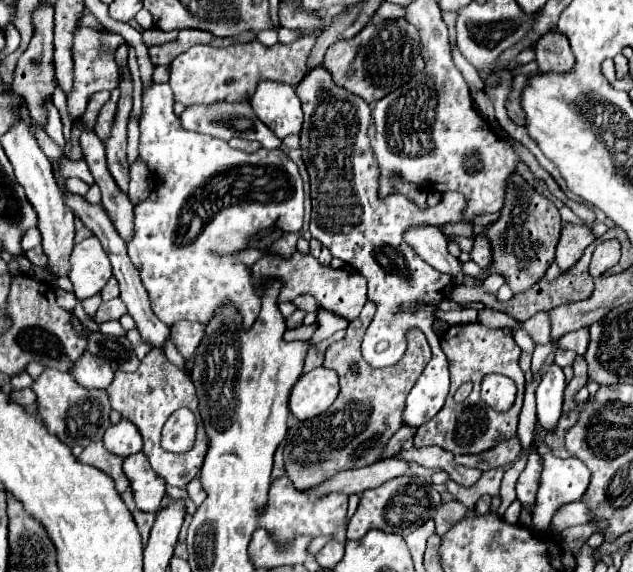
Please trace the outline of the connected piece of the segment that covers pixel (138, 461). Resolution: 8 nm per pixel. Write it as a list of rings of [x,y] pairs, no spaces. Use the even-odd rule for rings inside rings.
[[[144,453],[126,457],[124,473],[130,479],[130,487],[138,509],[156,513],[160,509],[160,501],[166,497],[166,485],[164,485],[164,479],[152,471]]]

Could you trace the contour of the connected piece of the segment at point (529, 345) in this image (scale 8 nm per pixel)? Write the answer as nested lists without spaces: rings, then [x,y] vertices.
[[[523,329],[513,330],[513,338],[523,351],[533,353],[535,344],[526,331]]]

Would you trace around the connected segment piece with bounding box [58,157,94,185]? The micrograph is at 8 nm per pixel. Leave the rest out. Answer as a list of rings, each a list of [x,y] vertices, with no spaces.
[[[62,157],[58,165],[60,165],[58,169],[60,169],[60,175],[62,175],[62,177],[78,177],[78,179],[82,179],[82,181],[88,183],[88,185],[94,183],[92,173],[90,173],[90,169],[88,169],[88,165],[86,165],[84,159],[80,159],[80,161],[70,161],[70,159]]]

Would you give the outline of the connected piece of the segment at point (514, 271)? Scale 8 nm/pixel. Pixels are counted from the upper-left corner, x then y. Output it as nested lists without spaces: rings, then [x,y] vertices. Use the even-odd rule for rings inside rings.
[[[512,173],[504,191],[504,207],[500,209],[500,217],[486,229],[486,237],[492,245],[492,265],[484,271],[502,275],[506,279],[506,285],[510,285],[510,289],[514,291],[514,295],[528,291],[532,285],[542,281],[546,269],[552,265],[556,241],[560,241],[560,229],[562,219],[556,205],[542,193],[538,193],[534,187],[530,187],[520,173]]]

